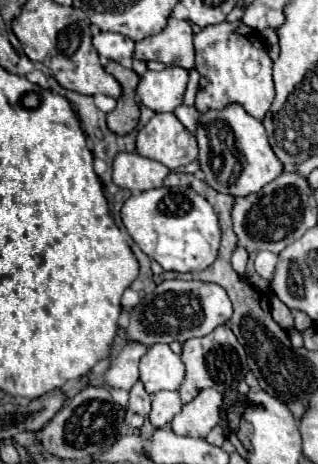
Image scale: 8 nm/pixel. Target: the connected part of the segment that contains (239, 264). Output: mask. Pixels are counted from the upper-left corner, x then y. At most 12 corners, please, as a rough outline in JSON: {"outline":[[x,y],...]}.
{"outline":[[237,247],[233,253],[233,269],[239,275],[245,273],[247,253],[245,249]]}

